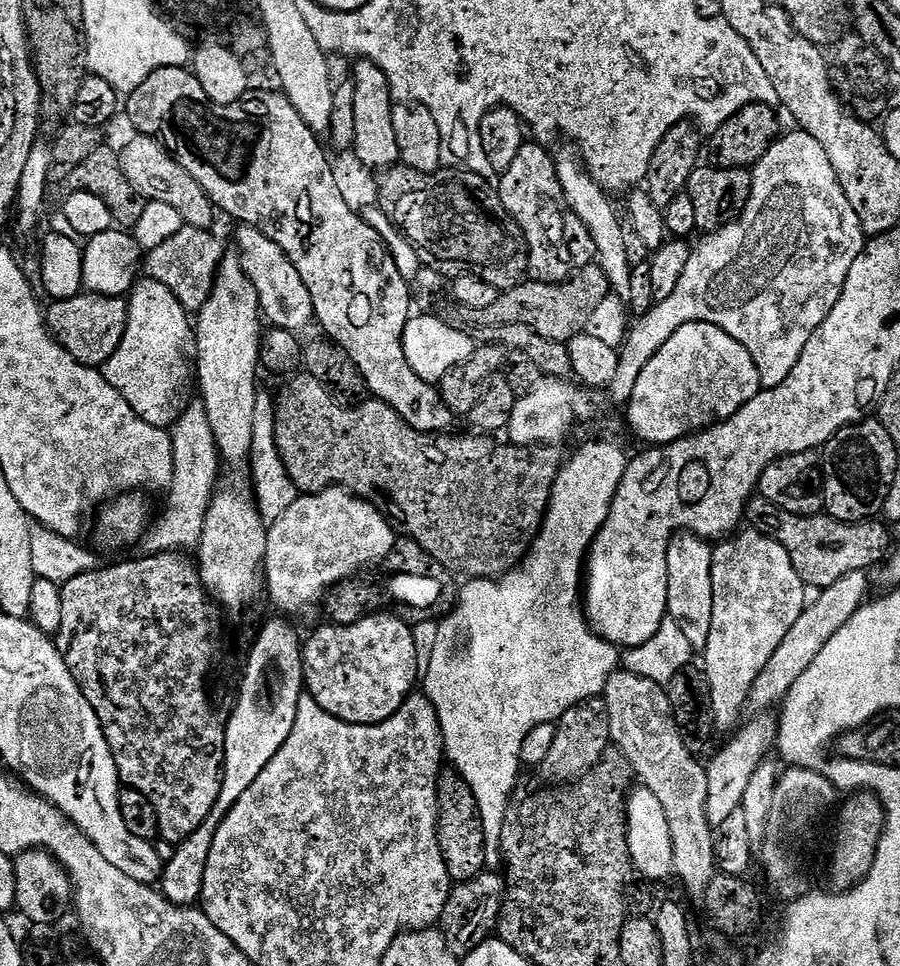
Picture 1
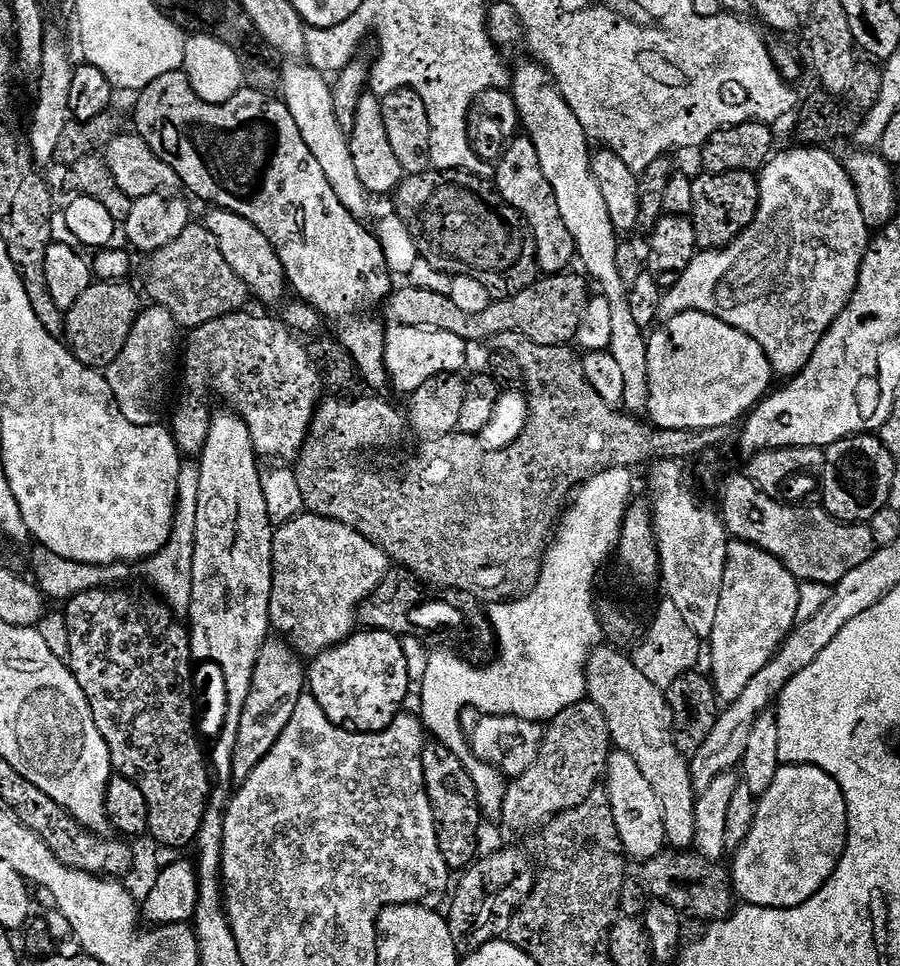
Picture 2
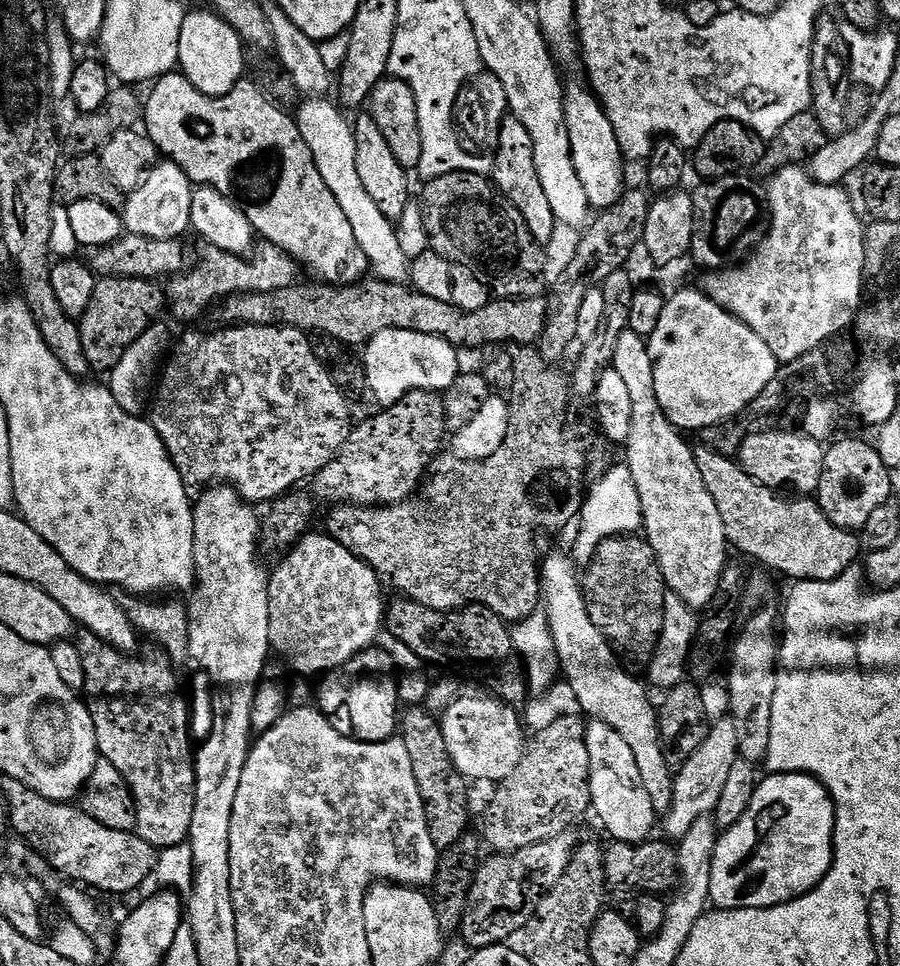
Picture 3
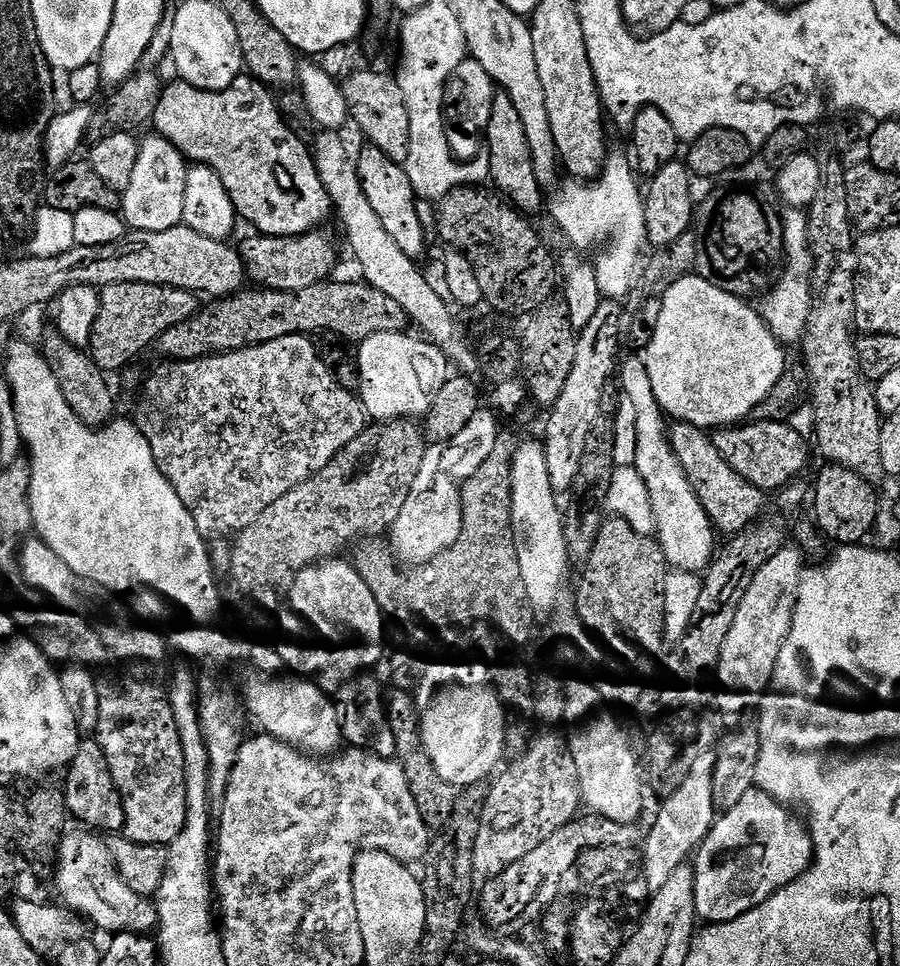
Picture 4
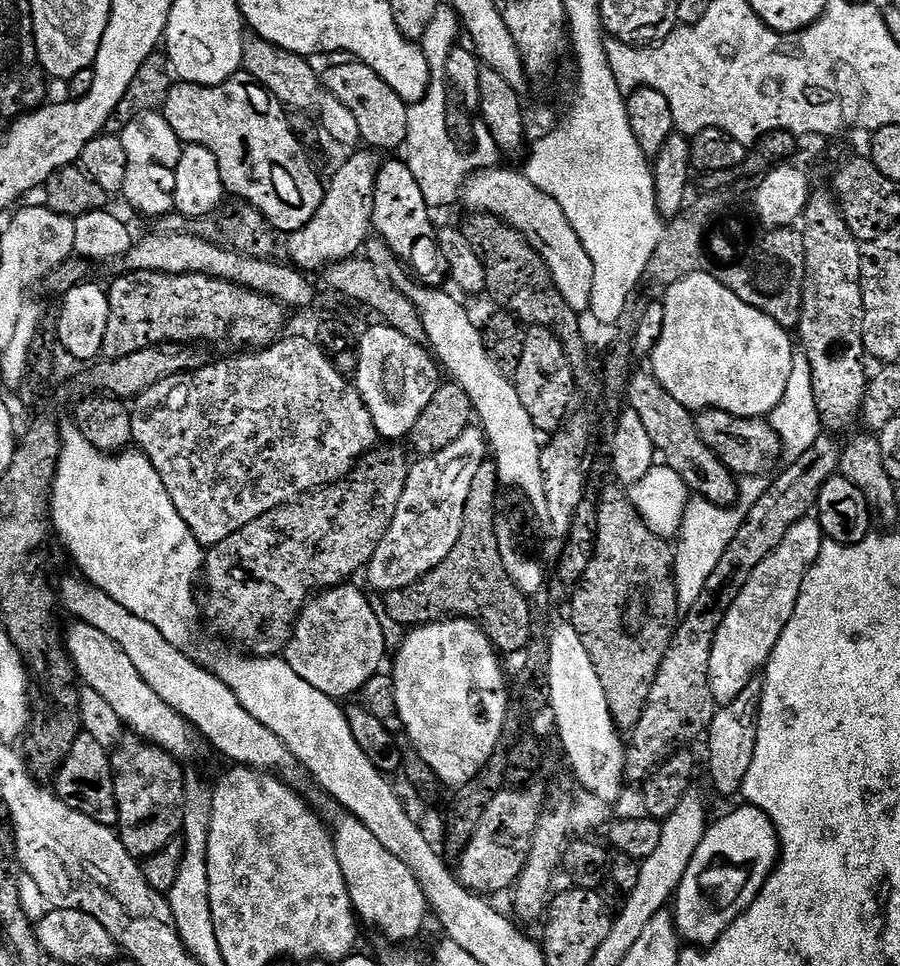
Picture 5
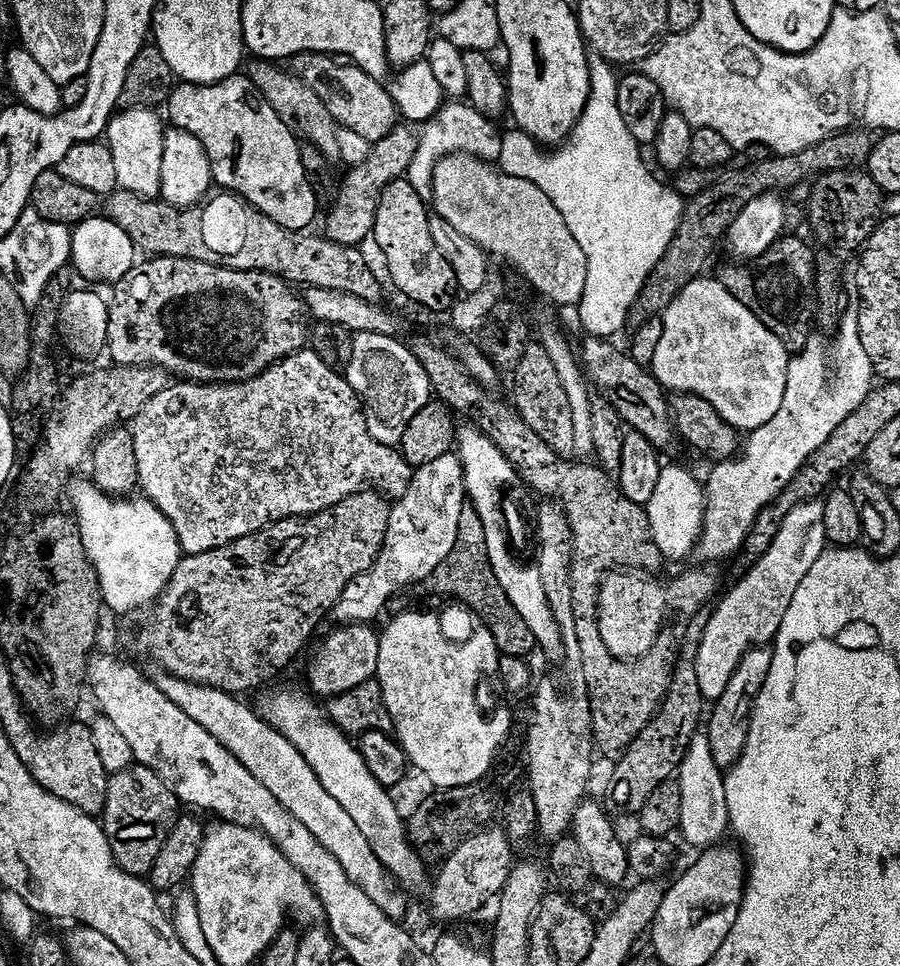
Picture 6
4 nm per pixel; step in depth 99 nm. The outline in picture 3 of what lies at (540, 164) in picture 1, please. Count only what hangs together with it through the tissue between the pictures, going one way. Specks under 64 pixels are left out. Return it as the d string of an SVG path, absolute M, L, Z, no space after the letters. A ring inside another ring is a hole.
M505 115L502 130L498 134L494 159L496 161L492 164L491 175L501 197L509 200L518 210L518 214L522 214L537 244L547 245L547 240L555 234L556 228L558 229L558 221L554 210L550 210L550 201L542 191L542 182L538 182L538 166L534 166L534 141L531 140L526 126L522 126L522 122L518 122L516 116Z

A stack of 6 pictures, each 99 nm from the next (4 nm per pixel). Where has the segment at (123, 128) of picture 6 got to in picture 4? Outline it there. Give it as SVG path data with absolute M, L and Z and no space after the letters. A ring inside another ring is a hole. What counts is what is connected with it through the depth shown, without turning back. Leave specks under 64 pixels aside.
M151 134L140 140L138 162L130 177L130 186L122 194L122 219L134 232L161 232L184 223L186 210L186 174L190 164L184 155L162 135Z

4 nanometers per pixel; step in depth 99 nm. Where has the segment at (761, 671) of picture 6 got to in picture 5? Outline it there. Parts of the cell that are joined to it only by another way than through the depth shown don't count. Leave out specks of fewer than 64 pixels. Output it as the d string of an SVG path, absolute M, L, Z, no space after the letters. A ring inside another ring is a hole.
M753 678L736 698L717 707L712 724L707 728L708 776L712 779L713 786L724 796L734 793L737 795L741 791L746 772L753 762L754 746L757 744L757 718L763 689L763 679Z

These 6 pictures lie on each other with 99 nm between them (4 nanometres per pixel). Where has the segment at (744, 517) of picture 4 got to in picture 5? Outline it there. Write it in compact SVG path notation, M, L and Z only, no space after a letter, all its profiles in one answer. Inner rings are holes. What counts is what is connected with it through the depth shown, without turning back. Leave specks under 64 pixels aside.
M636 370L631 373L626 404L636 411L638 418L642 418L659 459L667 464L670 470L674 470L678 478L682 478L689 493L706 498L712 504L725 506L731 505L737 499L737 477L708 449L706 442L702 442L693 409L682 406L682 402L678 402L678 398L674 398L670 390L666 390L656 381L651 371Z

